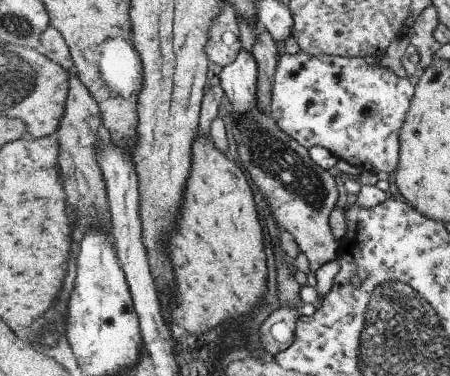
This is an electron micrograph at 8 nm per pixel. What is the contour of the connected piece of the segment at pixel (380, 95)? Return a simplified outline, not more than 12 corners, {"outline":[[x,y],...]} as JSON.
{"outline":[[280,57],[269,116],[394,172],[414,87],[359,57]]}

